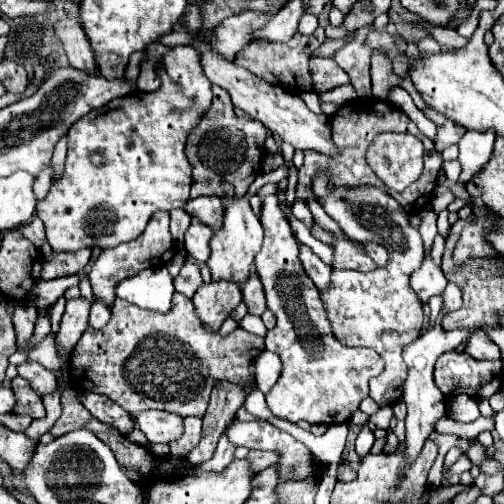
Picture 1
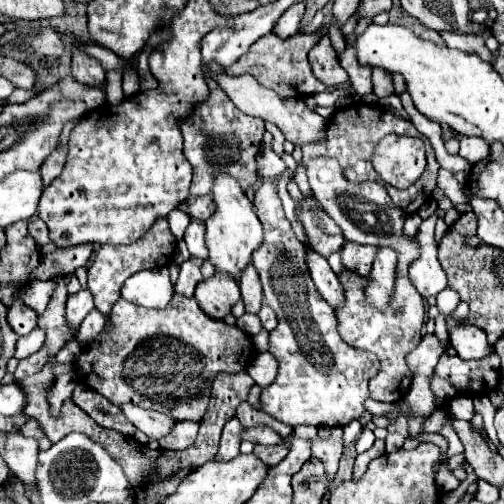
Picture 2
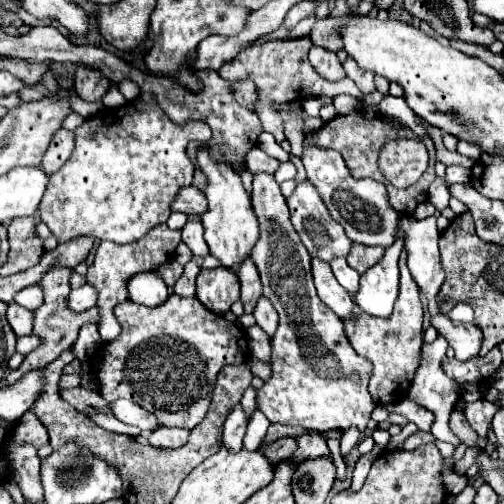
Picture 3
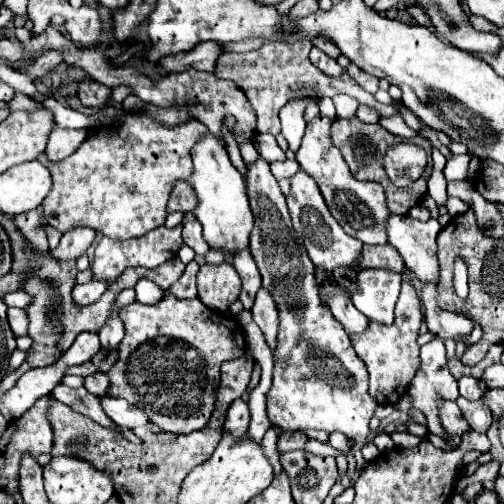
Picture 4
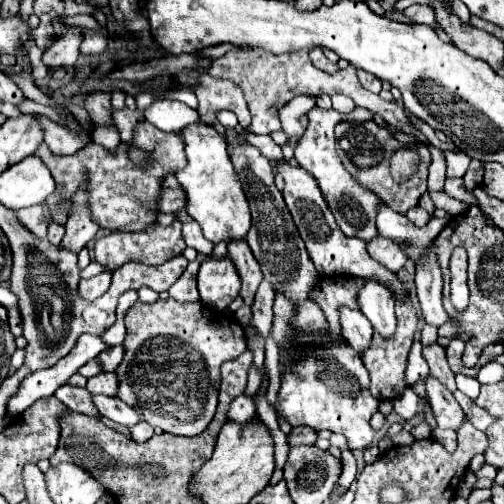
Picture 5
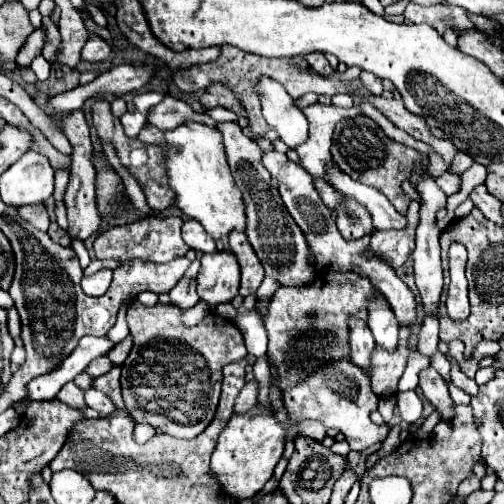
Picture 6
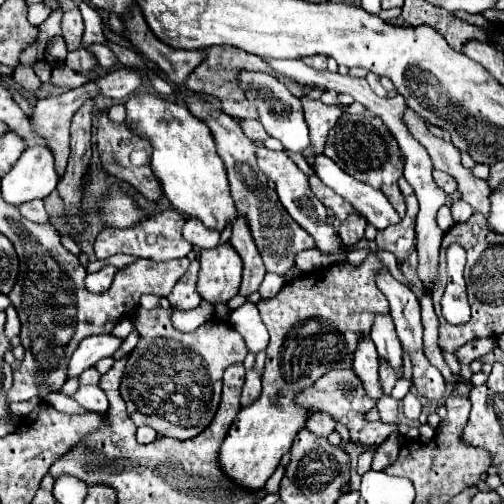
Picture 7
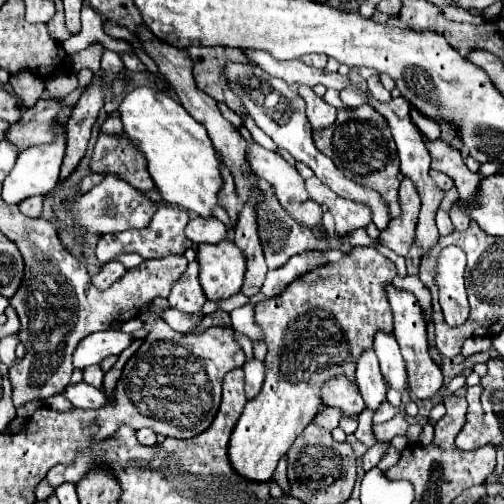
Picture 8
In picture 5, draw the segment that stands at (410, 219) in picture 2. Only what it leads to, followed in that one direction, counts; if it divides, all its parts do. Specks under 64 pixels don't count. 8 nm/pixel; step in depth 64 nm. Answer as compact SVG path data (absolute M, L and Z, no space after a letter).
M362 278L364 284L360 288L358 304L362 314L372 322L372 328L382 336L392 336L396 330L396 316L394 316L394 302L392 292L384 288L378 280Z

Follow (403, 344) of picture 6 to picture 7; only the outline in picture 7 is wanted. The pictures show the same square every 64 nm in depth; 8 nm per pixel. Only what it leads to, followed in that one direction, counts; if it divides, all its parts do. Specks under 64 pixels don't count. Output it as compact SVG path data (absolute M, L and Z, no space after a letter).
M380 360L380 386L384 386L384 394L390 394L396 380L402 376L400 372L392 372L392 368L388 368L388 364L384 364L384 360Z

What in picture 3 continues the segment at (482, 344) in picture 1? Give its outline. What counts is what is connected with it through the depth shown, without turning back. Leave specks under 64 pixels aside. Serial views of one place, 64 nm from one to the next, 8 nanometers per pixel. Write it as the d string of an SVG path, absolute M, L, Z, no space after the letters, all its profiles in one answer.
M438 314L430 318L430 324L446 336L448 344L454 348L458 360L468 360L478 356L480 346L482 346L482 332L474 324L464 324L464 322L452 322L446 314Z

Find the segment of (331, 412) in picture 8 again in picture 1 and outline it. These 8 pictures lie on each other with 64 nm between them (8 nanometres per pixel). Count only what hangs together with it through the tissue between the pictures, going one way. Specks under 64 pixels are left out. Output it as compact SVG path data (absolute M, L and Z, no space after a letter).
M250 450L246 456L252 464L252 472L262 472L264 468L270 468L276 464L276 454L274 452L260 452L260 450Z

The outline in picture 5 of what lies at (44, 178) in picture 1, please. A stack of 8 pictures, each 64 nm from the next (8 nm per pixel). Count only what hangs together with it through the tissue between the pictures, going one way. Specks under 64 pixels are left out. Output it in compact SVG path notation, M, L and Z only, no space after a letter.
M40 116L40 124L44 128L44 142L50 148L50 152L56 154L56 156L76 154L90 140L90 132L88 130L72 132L68 128L52 122L46 116Z

